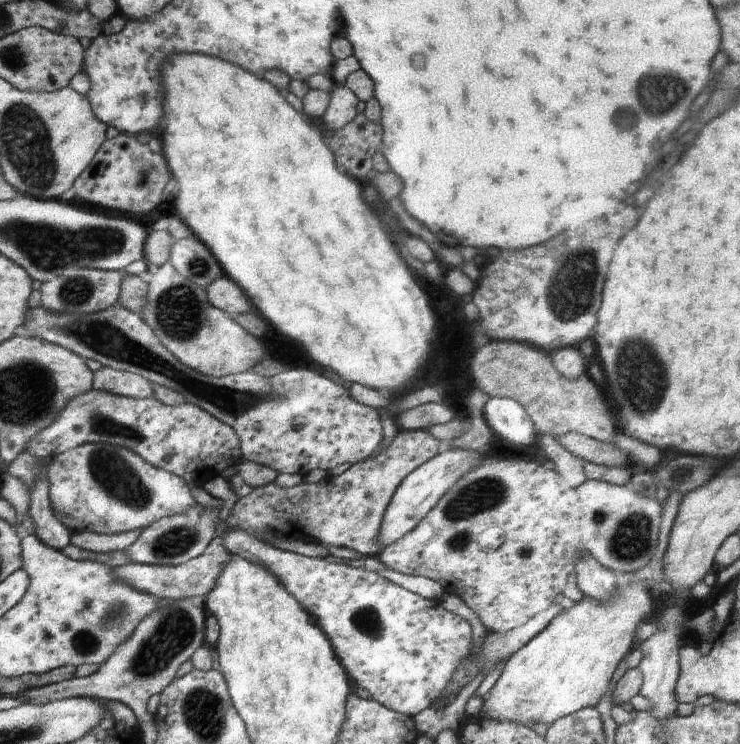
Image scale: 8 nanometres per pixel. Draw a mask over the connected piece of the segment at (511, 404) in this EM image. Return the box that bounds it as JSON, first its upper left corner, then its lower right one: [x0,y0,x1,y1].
[483,396,538,446]

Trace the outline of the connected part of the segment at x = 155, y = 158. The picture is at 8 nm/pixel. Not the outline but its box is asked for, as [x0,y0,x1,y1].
[74,133,172,214]

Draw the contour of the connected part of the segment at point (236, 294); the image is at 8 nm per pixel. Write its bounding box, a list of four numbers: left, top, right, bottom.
[205,274,252,317]

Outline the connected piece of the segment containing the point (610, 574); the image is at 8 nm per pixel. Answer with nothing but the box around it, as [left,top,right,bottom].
[575,550,617,601]

